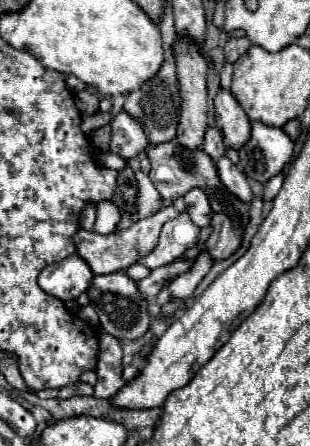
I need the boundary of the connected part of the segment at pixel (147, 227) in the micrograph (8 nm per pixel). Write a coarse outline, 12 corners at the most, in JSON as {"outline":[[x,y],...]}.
{"outline":[[174,205],[110,235],[78,229],[76,255],[94,275],[124,271],[158,243]]}

